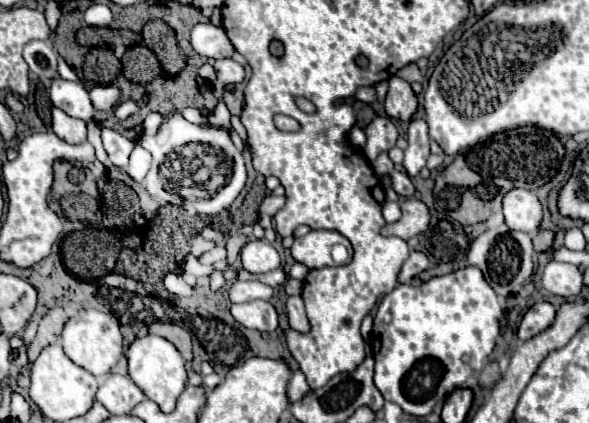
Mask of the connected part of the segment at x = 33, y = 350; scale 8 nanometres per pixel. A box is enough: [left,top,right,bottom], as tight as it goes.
[27,307,69,363]

